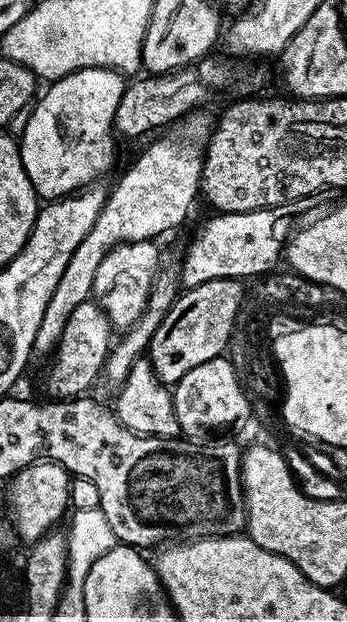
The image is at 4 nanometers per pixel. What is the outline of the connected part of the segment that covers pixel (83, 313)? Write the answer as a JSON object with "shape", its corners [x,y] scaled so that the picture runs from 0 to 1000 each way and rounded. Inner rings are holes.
{"shape":[[[265,481],[242,482],[216,498],[205,498],[205,511],[193,511],[193,524],[150,568],[153,587],[141,592],[141,624],[164,640],[219,640],[259,629],[256,622],[294,603],[303,579],[320,558],[320,523],[291,490]]]}

